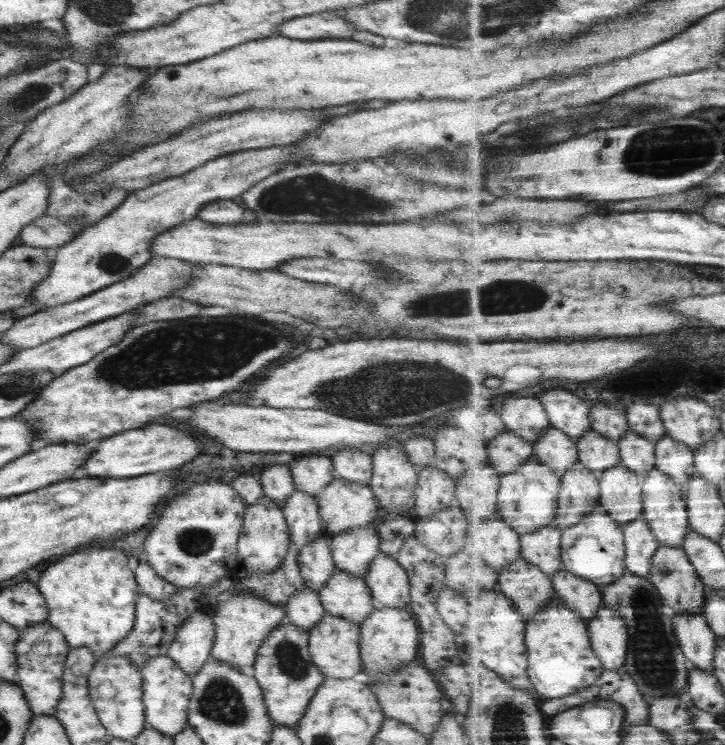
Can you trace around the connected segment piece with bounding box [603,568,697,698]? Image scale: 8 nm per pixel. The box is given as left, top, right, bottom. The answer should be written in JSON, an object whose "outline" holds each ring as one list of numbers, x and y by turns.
{"outline":[[629,568,624,573,624,577,618,582,608,585,603,591,605,606,610,606,612,610,622,610,623,617,627,619,631,629,631,640,629,641,629,655,625,667,639,684,642,694,645,696,672,696,682,694,688,690,689,678,692,669,697,666,687,657,683,651,677,630,675,629,675,618,677,613,663,601,663,595,650,579,642,578,639,574,634,574]]}

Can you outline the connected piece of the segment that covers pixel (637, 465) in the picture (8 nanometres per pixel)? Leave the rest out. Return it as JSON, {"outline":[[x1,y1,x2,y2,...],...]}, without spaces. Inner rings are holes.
{"outline":[[630,430,618,443,623,455,623,463,640,476,646,476,650,470,657,467,657,441]]}

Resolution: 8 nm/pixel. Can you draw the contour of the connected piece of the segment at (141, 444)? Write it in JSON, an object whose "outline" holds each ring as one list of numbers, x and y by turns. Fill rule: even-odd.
{"outline":[[154,423,146,428,127,429,122,434,103,438,100,448,86,460,84,470,100,478,130,478,146,472,152,474,172,470,186,462,192,462,199,455,199,450,202,450,199,446,203,445,191,430,179,431,171,426,162,426,162,423]]}

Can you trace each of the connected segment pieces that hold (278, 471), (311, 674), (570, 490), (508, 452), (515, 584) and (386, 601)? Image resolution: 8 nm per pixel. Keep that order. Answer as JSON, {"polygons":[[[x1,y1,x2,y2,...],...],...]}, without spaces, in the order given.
{"polygons":[[[268,464,256,472,263,488,263,496,283,506,286,499,295,491,295,484,288,465]],[[287,615,257,650,253,676,263,690,264,702,273,724,294,729,304,716,310,699,316,694,316,689,325,679,321,669,312,662,309,653,309,631,292,624]],[[579,463,563,477,560,508,553,525,563,531,582,522,601,505,601,480,594,470]],[[506,430,489,443,489,462,501,475,512,474,520,470,533,456,535,443,520,437,518,433]],[[523,556,500,570,499,589,508,595,526,620,544,610,558,592,553,576]],[[380,552,368,565,363,581,371,590,375,609,384,606,408,609,411,601,409,578,395,558]]]}

